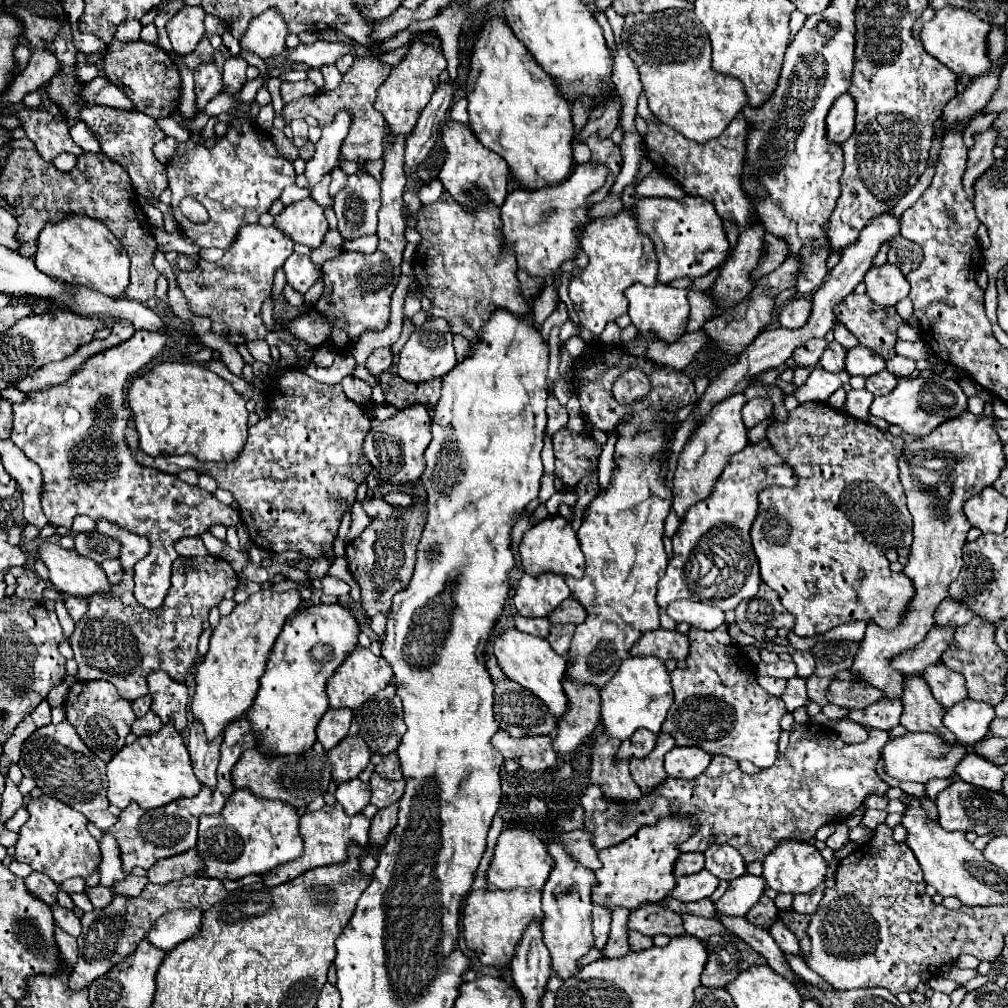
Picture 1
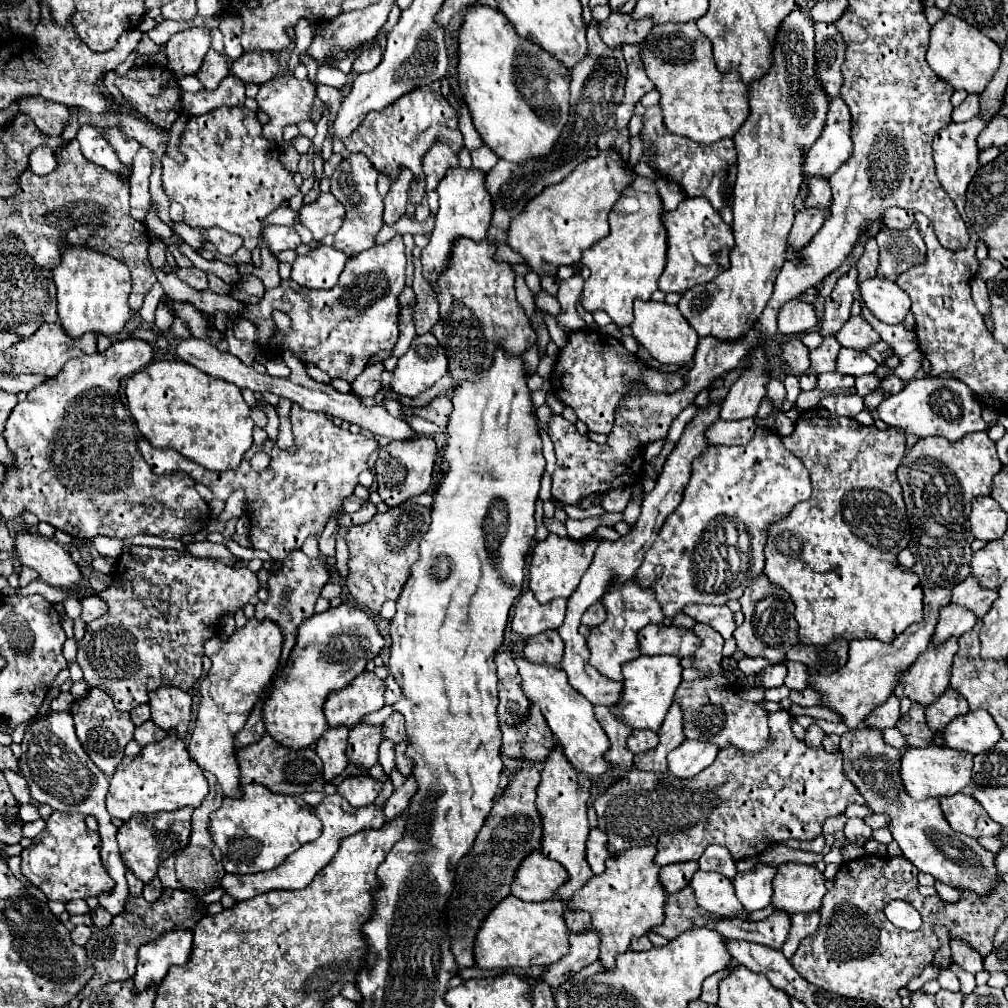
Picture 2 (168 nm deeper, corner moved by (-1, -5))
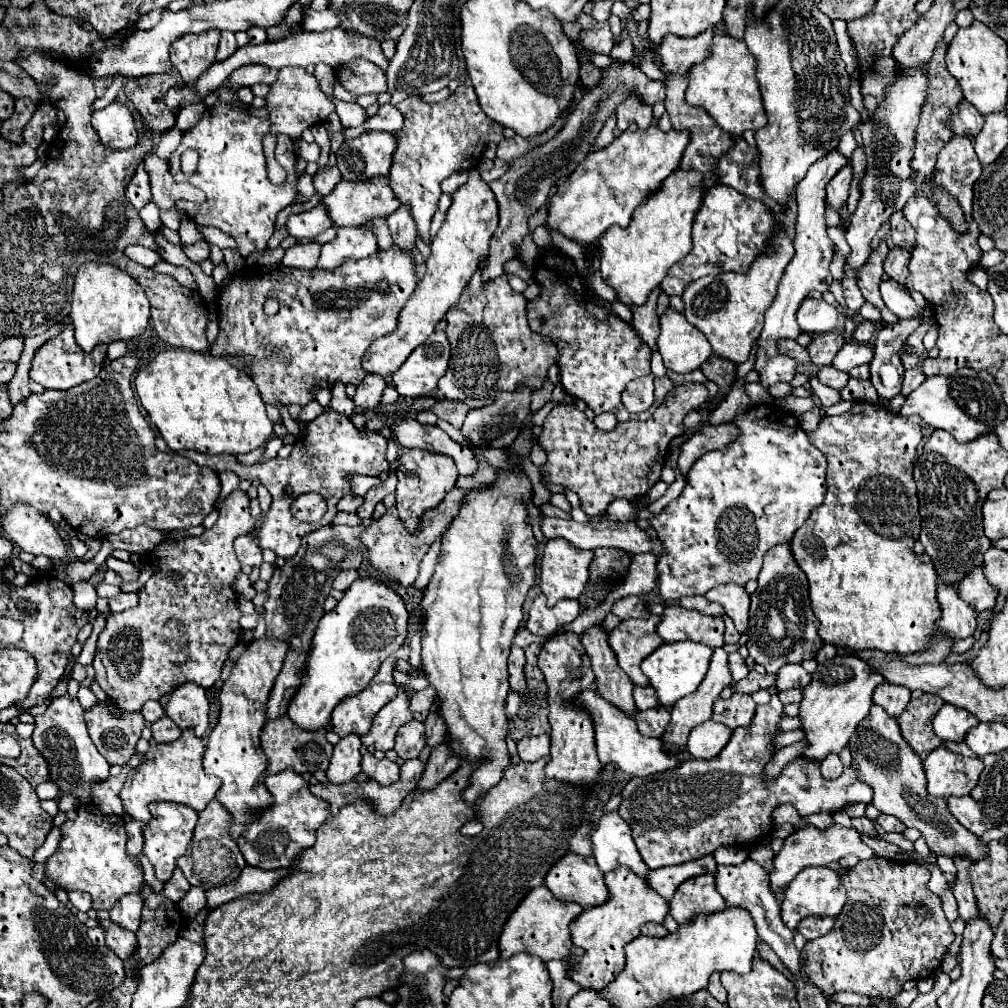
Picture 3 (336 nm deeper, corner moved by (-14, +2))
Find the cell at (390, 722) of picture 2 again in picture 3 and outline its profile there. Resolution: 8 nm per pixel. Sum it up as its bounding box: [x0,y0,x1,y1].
[410,687,434,721]

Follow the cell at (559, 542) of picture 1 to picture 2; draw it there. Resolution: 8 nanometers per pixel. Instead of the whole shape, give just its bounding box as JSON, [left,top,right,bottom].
[529,534,597,604]

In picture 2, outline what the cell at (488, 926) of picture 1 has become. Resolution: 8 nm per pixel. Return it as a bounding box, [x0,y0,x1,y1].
[475,896,569,970]

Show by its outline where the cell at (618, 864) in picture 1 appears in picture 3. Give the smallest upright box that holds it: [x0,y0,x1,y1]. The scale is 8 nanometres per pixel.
[570,867,668,989]

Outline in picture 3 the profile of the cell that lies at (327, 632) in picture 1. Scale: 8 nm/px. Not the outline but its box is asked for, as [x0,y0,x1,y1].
[288,577,408,731]

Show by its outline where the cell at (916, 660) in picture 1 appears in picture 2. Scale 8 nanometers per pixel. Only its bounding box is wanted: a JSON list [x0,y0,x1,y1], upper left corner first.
[931,602,977,644]

